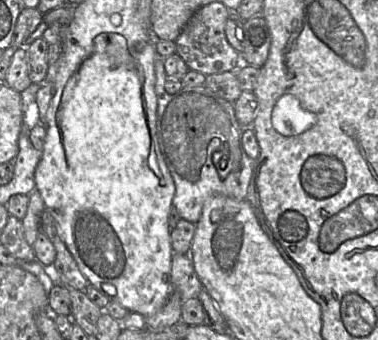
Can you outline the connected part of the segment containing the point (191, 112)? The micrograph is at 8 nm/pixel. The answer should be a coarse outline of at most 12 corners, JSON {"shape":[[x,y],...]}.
{"shape":[[157,57],[157,142],[173,206],[196,224],[213,196],[247,199],[254,160],[233,103],[169,94]]}

